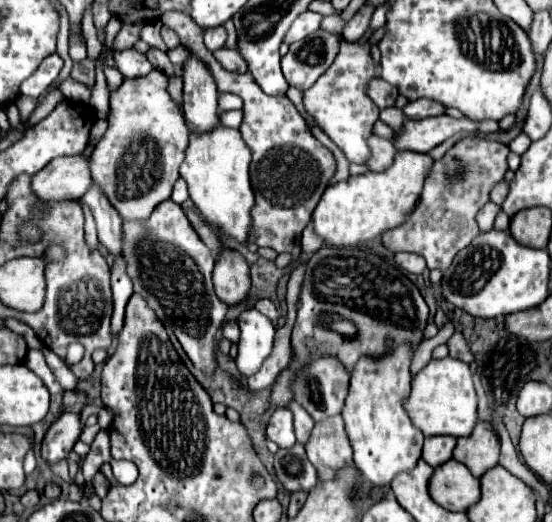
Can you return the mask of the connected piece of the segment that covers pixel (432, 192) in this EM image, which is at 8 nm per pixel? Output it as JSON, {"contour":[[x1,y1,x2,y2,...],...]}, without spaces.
{"contour":[[464,137,446,155,430,167,422,197,412,215,398,227,382,235,382,243,392,253,410,251,426,259,428,269,446,271,452,257,462,251,480,233,476,225,478,209,490,201,490,191,504,179,508,171,506,157,510,149,500,141,482,137]]}

